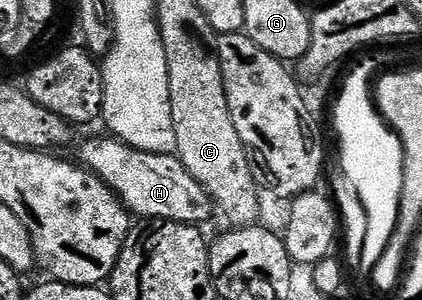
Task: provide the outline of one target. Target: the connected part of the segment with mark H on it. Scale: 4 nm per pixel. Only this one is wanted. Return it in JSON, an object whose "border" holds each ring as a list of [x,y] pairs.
{"border":[[[91,139],[79,151],[78,162],[99,176],[113,189],[116,197],[132,216],[139,215],[143,221],[166,221],[168,223],[190,223],[204,225],[213,215],[211,195],[185,169],[179,156],[172,153],[162,155],[131,147],[121,139]]]}

